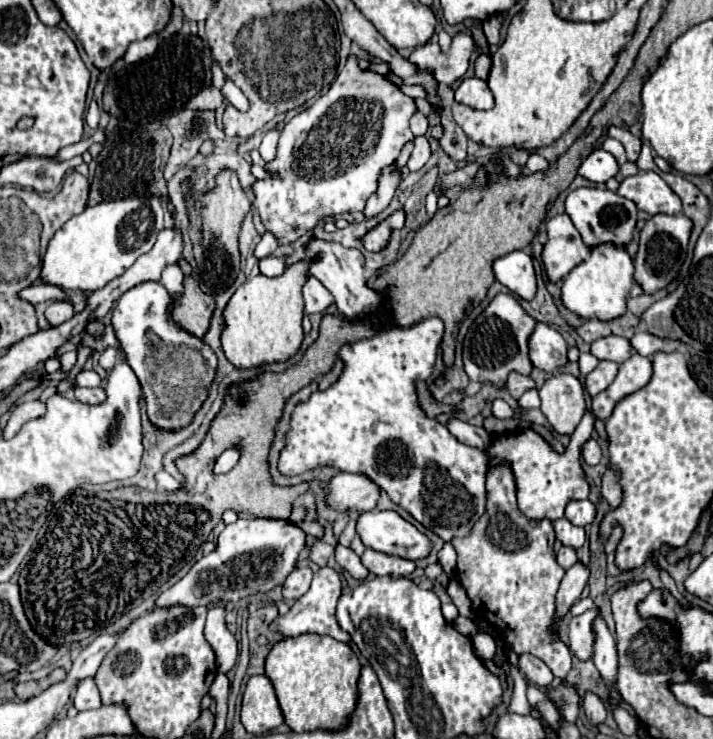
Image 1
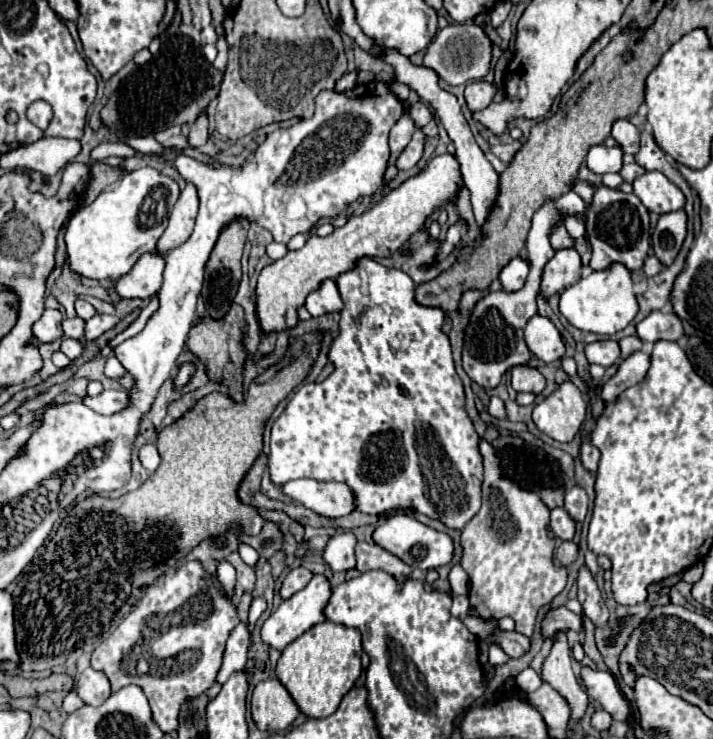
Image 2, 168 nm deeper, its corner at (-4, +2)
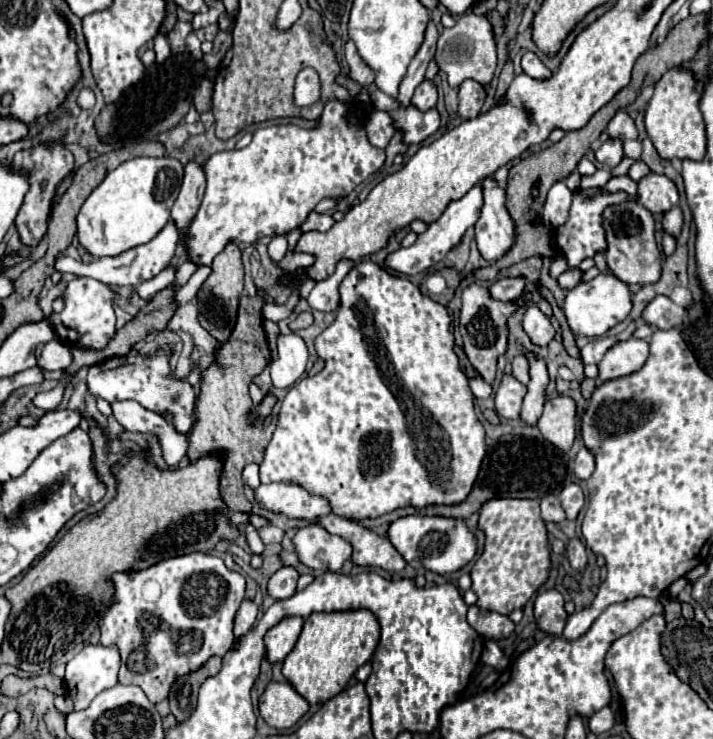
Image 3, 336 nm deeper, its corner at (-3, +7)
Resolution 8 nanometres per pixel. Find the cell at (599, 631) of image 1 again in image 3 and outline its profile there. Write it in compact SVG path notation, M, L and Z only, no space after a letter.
M579 537L569 539L569 543L567 543L567 559L569 559L573 569L577 569L577 571L585 569L587 555L585 555L585 545L579 541Z

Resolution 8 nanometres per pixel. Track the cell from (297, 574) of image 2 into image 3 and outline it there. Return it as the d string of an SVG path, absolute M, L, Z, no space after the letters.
M281 567L269 579L267 591L273 599L287 599L297 591L297 579L299 579L299 573L293 567Z

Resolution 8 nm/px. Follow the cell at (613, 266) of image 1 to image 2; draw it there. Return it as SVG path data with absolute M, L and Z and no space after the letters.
M612 262L608 270L590 272L560 294L560 312L572 326L580 328L582 332L604 336L616 334L618 330L626 328L638 312L638 302L632 292L632 272L620 262Z

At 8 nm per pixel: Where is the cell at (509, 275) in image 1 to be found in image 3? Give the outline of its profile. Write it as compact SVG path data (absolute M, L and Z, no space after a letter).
M505 277L501 281L495 281L489 287L489 293L491 293L491 299L495 301L513 301L521 295L523 285L525 285L523 277Z

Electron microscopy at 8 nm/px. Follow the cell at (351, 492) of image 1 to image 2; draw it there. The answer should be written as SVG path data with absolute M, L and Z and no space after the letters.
M302 478L284 484L282 490L302 506L328 518L348 516L356 510L356 496L344 482L316 482L312 478Z

